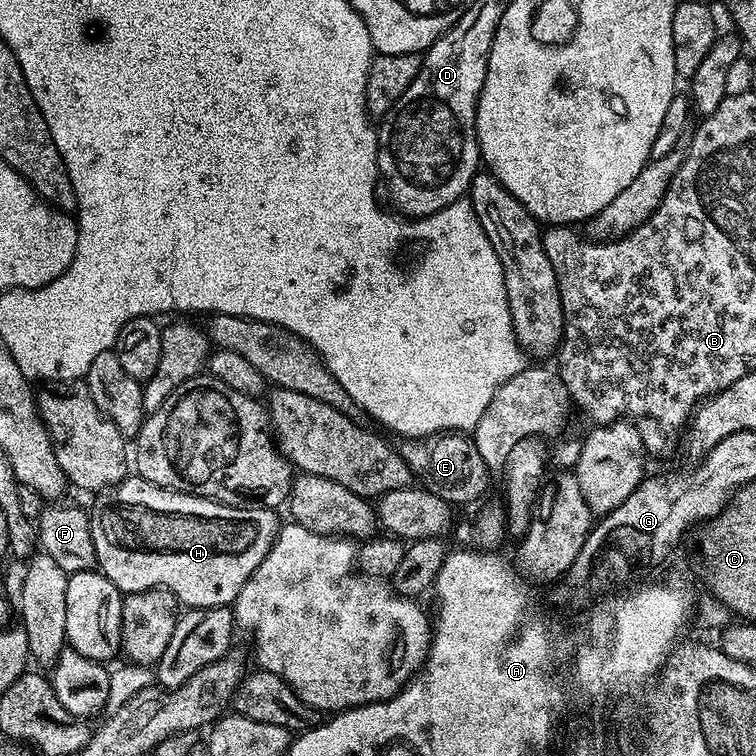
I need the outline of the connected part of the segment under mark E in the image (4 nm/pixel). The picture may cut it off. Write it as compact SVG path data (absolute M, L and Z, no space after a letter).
M446 432L427 437L423 442L404 442L398 451L408 463L408 468L414 473L419 483L428 492L433 492L442 498L449 506L468 504L482 495L488 486L489 468L475 448L475 442L467 435L458 432Z

